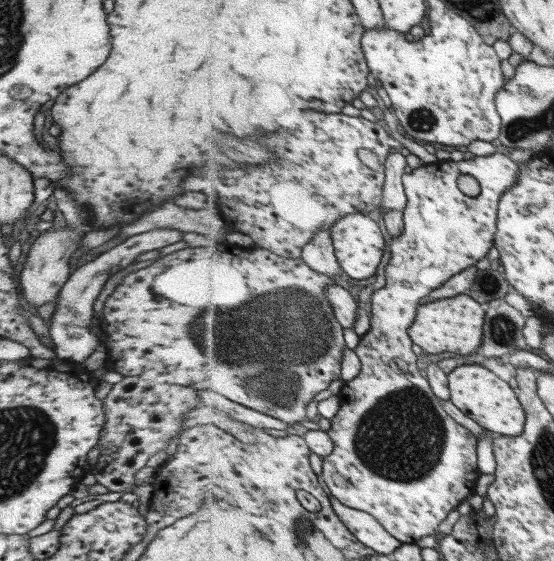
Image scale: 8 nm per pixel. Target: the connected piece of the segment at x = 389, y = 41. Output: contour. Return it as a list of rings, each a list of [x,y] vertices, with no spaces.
[[[370,29],[367,32],[367,36],[365,38],[364,50],[367,53],[368,62],[372,67],[372,74],[381,81],[382,87],[387,90],[387,93],[390,95],[390,98],[393,100],[394,112],[399,120],[400,130],[405,134],[410,134],[410,136],[414,136],[414,138],[418,138],[420,140],[424,140],[427,143],[429,142],[437,142],[438,144],[444,145],[455,145],[455,146],[468,146],[472,144],[474,141],[486,141],[489,143],[495,142],[497,143],[496,138],[500,138],[500,130],[502,130],[502,118],[498,115],[498,110],[496,110],[496,94],[498,94],[498,90],[505,85],[505,82],[508,80],[505,74],[502,74],[502,62],[500,60],[500,56],[496,54],[496,50],[494,50],[494,46],[488,46],[486,42],[484,42],[484,38],[480,36],[480,40],[482,40],[482,64],[416,64],[416,48],[428,48],[430,46],[430,42],[428,42],[428,38],[410,38],[410,33],[399,33],[398,30],[394,29]]]

